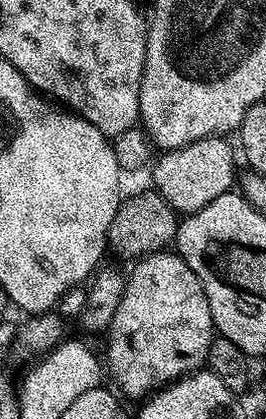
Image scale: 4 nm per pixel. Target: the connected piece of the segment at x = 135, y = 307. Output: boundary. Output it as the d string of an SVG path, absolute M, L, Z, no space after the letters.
M178 252L153 253L136 260L134 265L135 270L127 277L127 290L121 299L121 307L117 307L117 315L113 315L111 328L105 333L105 365L109 370L109 377L115 380L114 388L124 398L146 399L164 385L169 385L188 373L198 373L206 366L209 347L213 340L213 326L209 299L197 275L181 260Z

